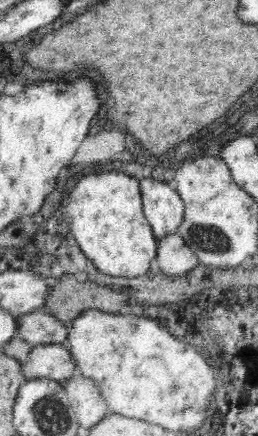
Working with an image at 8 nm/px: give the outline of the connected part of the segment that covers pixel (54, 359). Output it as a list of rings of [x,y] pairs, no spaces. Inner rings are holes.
[[[66,343],[37,345],[29,352],[29,357],[22,366],[24,379],[55,379],[59,382],[68,380],[76,363]]]

